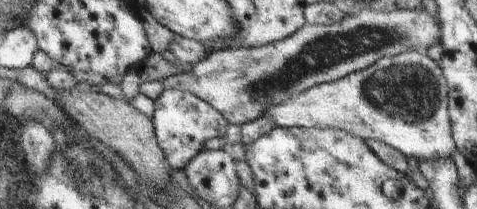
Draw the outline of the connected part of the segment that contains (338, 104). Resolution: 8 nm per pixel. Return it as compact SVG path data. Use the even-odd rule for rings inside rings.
M416 50L404 51L392 57L380 58L366 69L348 74L338 81L311 87L280 105L272 105L265 117L272 119L278 128L337 129L358 136L358 139L376 139L417 162L444 157L452 159L455 145L449 126L447 93L448 87L437 62Z

